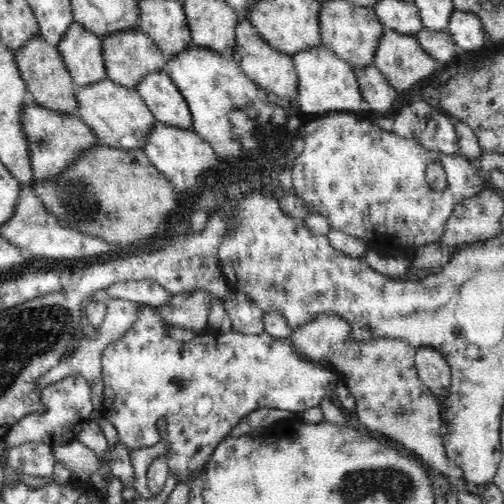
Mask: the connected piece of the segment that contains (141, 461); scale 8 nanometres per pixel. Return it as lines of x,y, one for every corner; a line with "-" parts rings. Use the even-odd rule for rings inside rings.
162,416
162,418
159,418
158,422
156,422
156,428
158,429
158,433
160,433
162,440
152,448
143,446
142,448
136,448
136,450
130,452
130,461
132,462
132,467
134,467
132,486
141,498
145,500
153,497
147,486
147,470
154,458
159,457
160,455
165,455
167,452
169,443
167,440
167,426
168,422
164,416

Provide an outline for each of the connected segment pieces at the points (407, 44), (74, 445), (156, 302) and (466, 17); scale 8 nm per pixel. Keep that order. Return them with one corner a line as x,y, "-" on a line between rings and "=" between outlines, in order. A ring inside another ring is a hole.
390,28
384,30
374,54
374,65
388,82
402,94
412,86
430,78
442,68
418,42
414,34
400,34
=
77,439
64,444
55,443
52,445
52,451
54,451
56,462
65,464
74,480
87,482
102,466
98,455
=
148,281
116,282
107,289
109,298
120,298
158,308
172,296
158,283
=
454,8
447,31
458,46
459,51
477,51
484,48
487,32
478,16

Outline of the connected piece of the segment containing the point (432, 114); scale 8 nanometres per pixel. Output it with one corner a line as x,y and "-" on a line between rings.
426,102
402,106
392,115
392,132
414,139
424,148
444,154
458,153
458,133
448,116

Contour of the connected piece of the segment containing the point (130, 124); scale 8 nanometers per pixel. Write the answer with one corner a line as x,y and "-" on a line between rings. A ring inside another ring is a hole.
108,78
88,86
77,86
74,95
76,114
96,133
102,144
127,150
144,148
148,132
154,128
157,120
136,89
126,88

